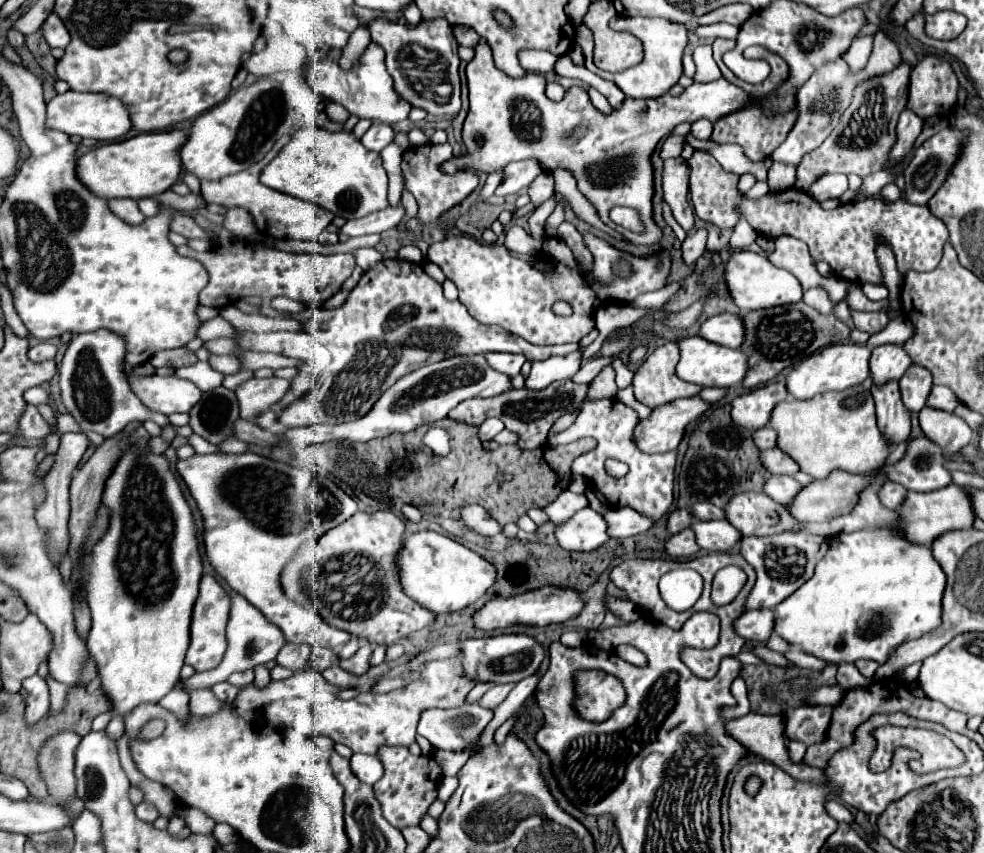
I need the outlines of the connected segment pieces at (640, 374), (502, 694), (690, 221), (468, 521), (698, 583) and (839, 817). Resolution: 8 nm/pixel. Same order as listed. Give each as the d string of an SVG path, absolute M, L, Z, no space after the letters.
M666 343L658 347L652 355L648 355L648 359L634 373L635 398L652 409L670 403L678 397L694 397L700 387L684 383L676 377L674 367L678 359L680 353L674 343Z
M508 683L508 685L494 685L494 687L490 687L488 689L488 693L478 701L482 707L488 707L488 709L496 709L506 697L508 697L508 693L512 691L512 683Z
M682 157L666 159L664 161L664 175L662 175L664 199L670 205L674 219L684 231L694 227L694 211L688 205L688 163Z
M466 505L460 509L460 521L474 533L478 533L484 539L490 539L500 533L502 525L498 525L480 505Z
M676 569L660 579L660 595L674 611L688 611L702 595L702 577L692 569Z
M824 801L824 809L830 817L834 817L836 821L848 821L852 823L852 815L850 811L840 803L840 801Z

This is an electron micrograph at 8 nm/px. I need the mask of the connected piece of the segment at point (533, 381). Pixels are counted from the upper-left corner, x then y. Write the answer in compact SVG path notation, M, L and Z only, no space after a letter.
M592 329L586 337L580 339L578 349L568 353L568 355L564 355L564 357L550 357L546 361L534 361L532 363L532 373L526 379L526 387L528 389L544 389L554 381L570 379L580 369L582 353L596 339L596 335L598 335L598 331Z

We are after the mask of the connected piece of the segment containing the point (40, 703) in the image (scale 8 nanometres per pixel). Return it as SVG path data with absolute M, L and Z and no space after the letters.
M32 675L32 677L24 679L22 685L28 691L28 699L26 699L26 721L28 723L36 723L44 713L48 713L48 707L50 707L48 685L38 675Z

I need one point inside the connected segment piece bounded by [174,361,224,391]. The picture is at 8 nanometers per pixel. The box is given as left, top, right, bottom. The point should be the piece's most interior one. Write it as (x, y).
(202, 375)

